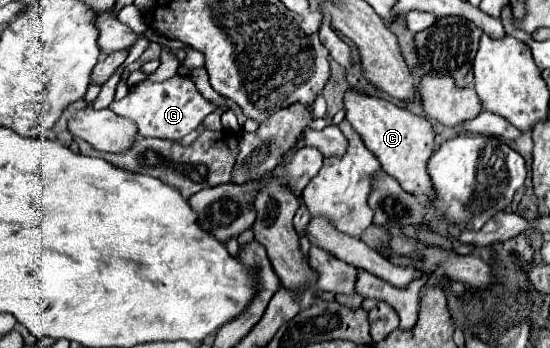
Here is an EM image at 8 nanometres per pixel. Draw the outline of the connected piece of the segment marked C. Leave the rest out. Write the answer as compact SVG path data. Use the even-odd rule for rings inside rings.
M355 87L345 91L343 109L345 109L345 119L351 123L351 127L361 137L365 147L379 159L387 175L395 177L399 185L413 195L421 193L433 197L431 179L427 175L427 159L433 153L435 131L425 117L413 115L407 109L401 109L387 99L367 95L363 91L357 91Z

